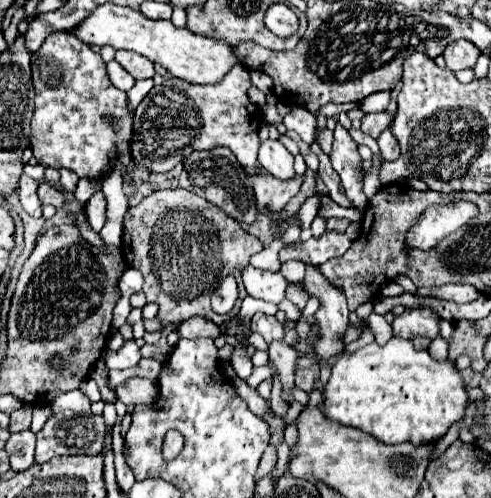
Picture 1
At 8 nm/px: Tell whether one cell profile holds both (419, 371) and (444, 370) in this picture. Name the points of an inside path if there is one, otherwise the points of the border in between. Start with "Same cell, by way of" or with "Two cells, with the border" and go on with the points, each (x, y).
Same cell, by way of (432, 376)

